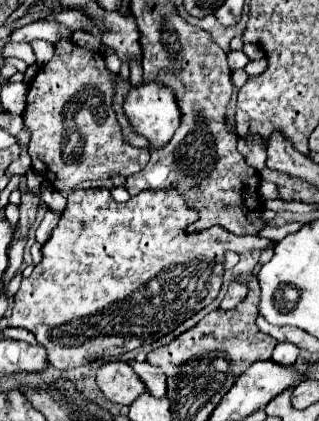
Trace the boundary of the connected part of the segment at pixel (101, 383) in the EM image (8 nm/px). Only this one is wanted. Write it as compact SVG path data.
M122 361L104 363L98 369L96 381L104 397L118 405L130 405L142 393L148 393L148 387L144 385L144 381L134 373L134 369L128 363L122 363Z

